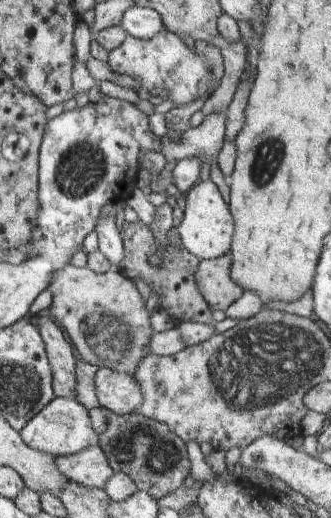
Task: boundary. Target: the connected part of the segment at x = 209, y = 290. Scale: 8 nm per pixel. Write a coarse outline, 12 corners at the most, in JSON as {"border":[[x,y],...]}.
{"border":[[232,257],[200,260],[195,283],[212,310],[242,297]]}

